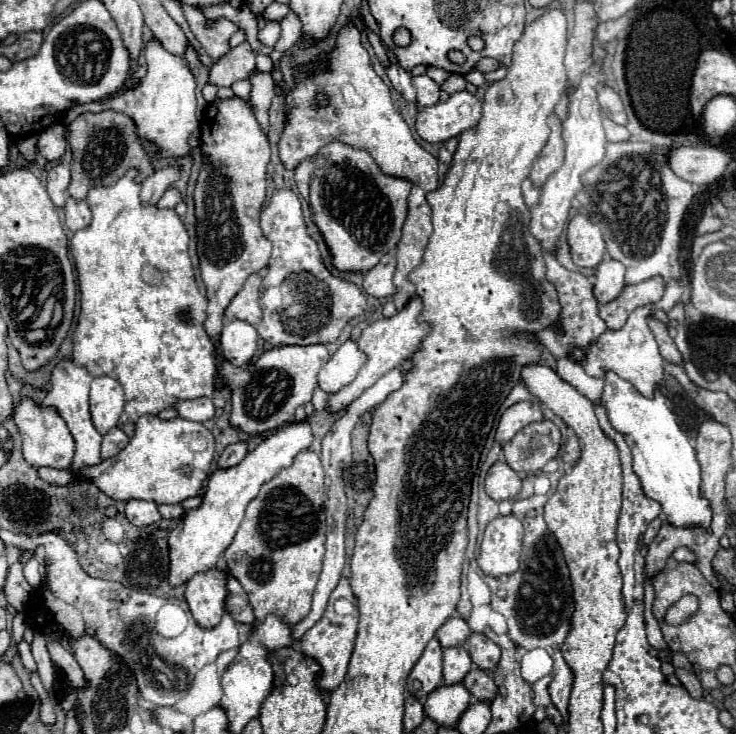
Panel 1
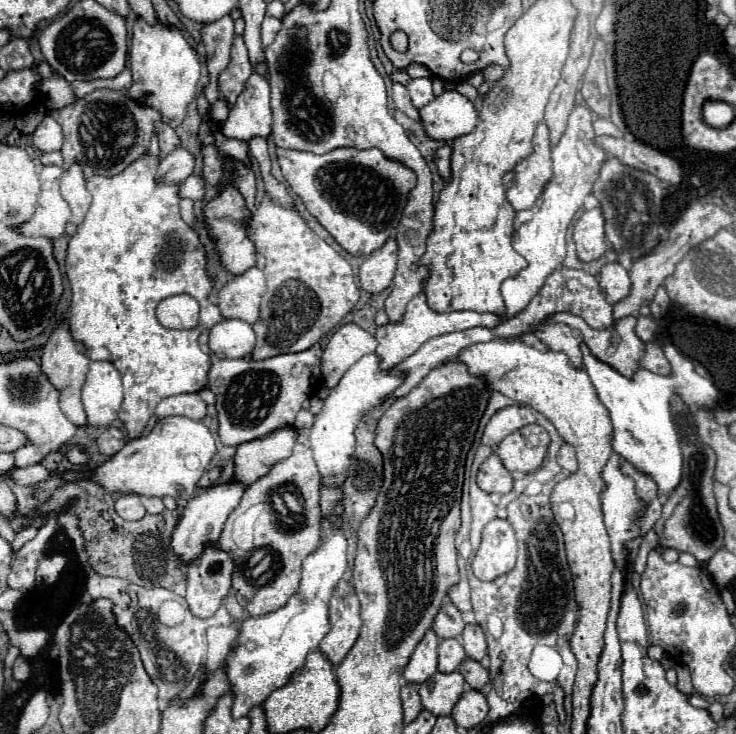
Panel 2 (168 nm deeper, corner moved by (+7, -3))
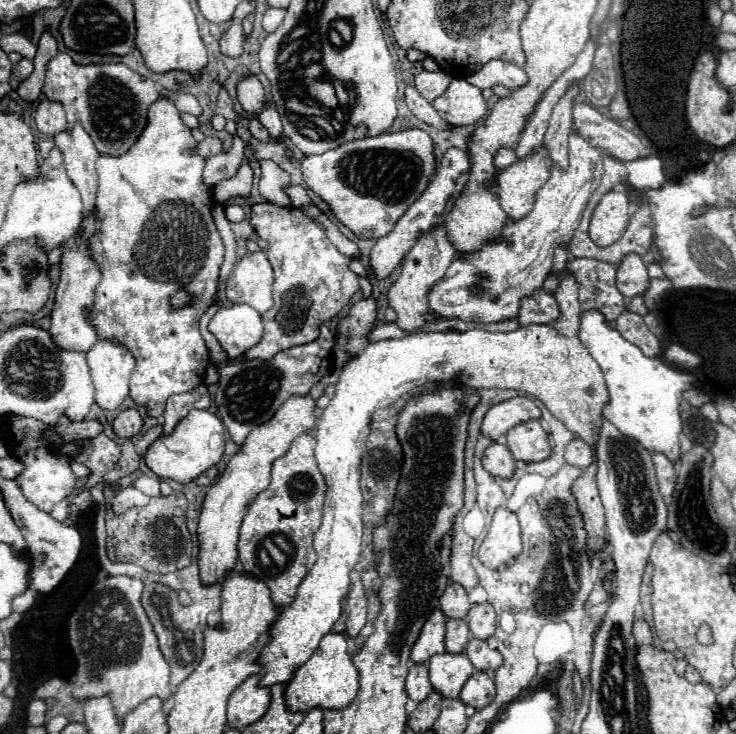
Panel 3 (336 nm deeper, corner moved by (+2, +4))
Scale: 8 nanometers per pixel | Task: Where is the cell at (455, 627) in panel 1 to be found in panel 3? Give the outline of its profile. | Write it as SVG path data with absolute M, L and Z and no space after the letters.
M456 582L448 584L444 594L440 596L440 608L442 608L446 618L464 618L470 610L466 590Z

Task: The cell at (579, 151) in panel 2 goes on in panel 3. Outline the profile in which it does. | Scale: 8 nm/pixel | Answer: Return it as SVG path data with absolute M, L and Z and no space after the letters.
M578 132L570 134L570 166L568 170L552 168L548 182L538 190L534 208L518 222L508 222L502 238L484 242L476 252L462 254L448 268L446 276L434 284L428 294L430 308L440 318L500 322L518 316L522 296L530 296L542 288L552 272L554 248L566 246L580 224L588 198L598 188L602 176L602 152L590 146Z

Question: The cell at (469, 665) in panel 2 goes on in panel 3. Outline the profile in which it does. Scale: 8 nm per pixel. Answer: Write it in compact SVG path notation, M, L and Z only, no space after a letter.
M472 638L464 650L474 664L476 670L496 670L502 664L502 656L498 650L490 648L484 640Z

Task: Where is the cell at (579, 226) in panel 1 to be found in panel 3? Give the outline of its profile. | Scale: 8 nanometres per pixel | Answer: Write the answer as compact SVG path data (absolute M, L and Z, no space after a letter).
M610 190L596 206L590 220L590 238L598 246L614 244L630 222L630 196Z

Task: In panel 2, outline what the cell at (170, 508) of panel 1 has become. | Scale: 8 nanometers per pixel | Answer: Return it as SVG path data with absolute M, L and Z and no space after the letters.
M141 497L141 503L143 503L143 507L147 509L147 513L153 513L153 515L157 515L157 513L163 513L165 511L165 505L163 505L163 501L161 499L149 499L149 497Z

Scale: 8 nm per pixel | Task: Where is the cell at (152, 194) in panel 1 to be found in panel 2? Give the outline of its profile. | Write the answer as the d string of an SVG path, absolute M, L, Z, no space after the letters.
M185 149L171 151L157 167L157 179L163 179L163 183L183 183L193 173L195 157Z

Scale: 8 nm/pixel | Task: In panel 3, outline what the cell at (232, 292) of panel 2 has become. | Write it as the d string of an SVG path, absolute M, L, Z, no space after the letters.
M264 252L246 254L234 268L226 282L226 296L230 302L242 302L256 308L264 327L264 314L272 308L272 266Z

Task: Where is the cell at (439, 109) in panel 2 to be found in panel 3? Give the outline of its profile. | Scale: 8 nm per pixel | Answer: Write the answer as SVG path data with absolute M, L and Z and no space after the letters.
M454 78L448 90L438 96L432 106L452 126L474 124L482 116L486 116L486 102L482 98L482 90L468 84L466 78Z

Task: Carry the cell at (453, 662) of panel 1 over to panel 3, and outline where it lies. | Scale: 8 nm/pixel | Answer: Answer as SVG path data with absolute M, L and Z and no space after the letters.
M446 620L446 652L458 654L470 642L470 630L466 620Z

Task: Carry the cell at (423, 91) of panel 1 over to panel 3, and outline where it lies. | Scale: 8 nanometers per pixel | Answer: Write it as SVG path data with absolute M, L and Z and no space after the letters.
M422 70L418 76L414 76L416 80L416 90L428 100L428 102L434 102L440 94L446 92L448 84L452 82L452 76L438 70L438 72L426 72Z

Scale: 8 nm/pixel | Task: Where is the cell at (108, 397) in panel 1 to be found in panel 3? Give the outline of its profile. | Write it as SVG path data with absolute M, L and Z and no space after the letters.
M98 338L98 342L86 352L86 360L92 372L92 380L96 386L96 402L100 408L104 410L116 410L122 406L126 394L128 394L128 378L134 370L134 356L132 352L128 352L128 348L124 348L118 340L104 340Z

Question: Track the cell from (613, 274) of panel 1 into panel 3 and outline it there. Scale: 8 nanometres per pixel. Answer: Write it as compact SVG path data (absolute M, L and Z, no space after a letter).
M628 254L618 268L616 284L618 284L618 290L626 298L644 294L650 286L650 276L648 276L648 270L646 270L646 262L638 254Z

